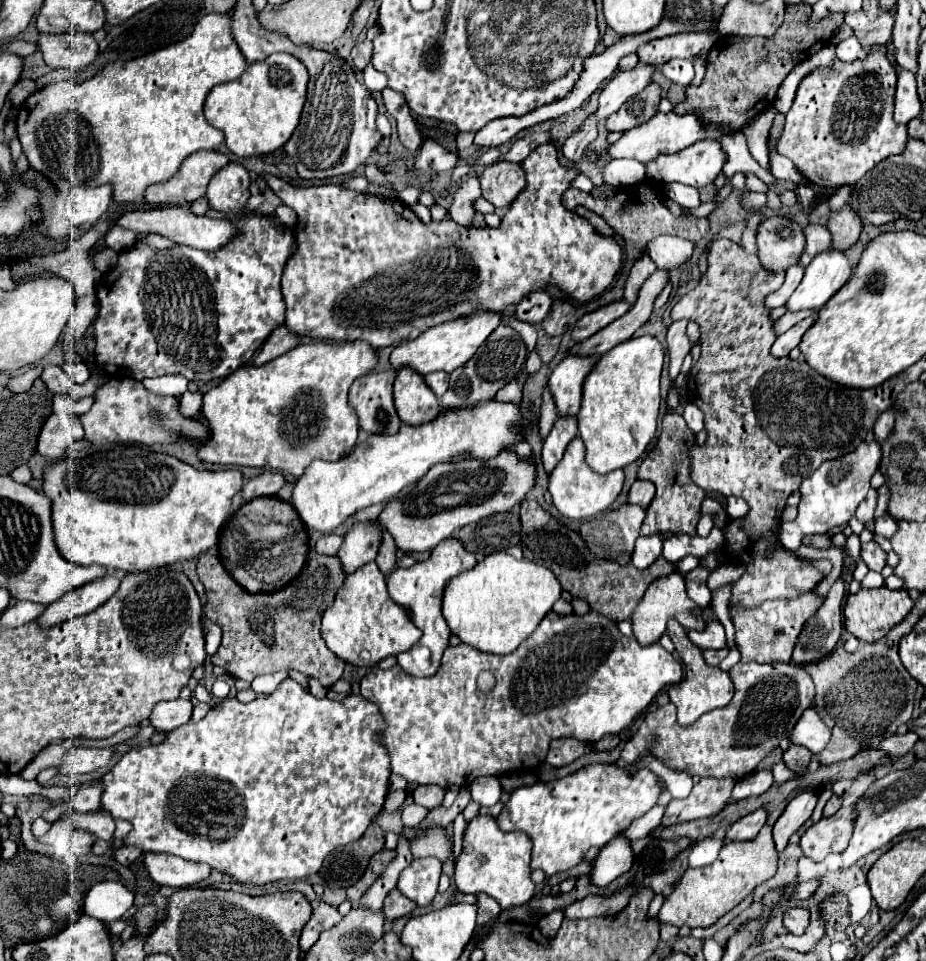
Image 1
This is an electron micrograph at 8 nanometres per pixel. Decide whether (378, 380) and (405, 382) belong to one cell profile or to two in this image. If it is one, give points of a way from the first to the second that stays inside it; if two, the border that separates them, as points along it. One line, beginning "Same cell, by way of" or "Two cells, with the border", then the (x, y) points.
Two cells, with the border (402, 367), (400, 371), (398, 371), (398, 374), (396, 375), (393, 386), (394, 405), (396, 411), (398, 412), (398, 417), (400, 417), (402, 423)

